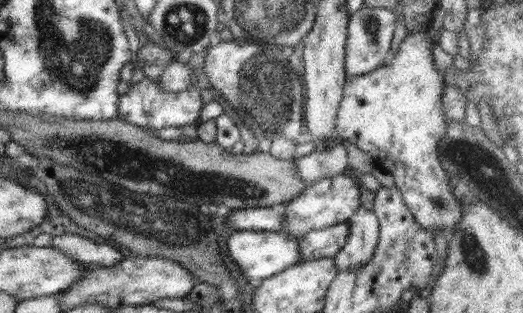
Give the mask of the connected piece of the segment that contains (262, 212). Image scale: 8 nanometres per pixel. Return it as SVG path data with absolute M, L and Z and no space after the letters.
M284 204L233 210L226 219L235 230L239 231L280 231L284 224L283 210Z

